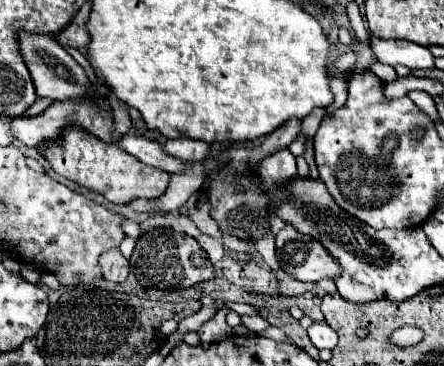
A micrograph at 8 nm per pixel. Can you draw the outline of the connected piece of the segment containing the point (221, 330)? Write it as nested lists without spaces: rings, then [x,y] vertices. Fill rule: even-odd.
[[[223,307],[210,321],[206,321],[206,323],[198,329],[200,341],[212,341],[212,343],[214,343],[214,341],[221,341],[233,335],[233,329],[226,323],[228,311],[229,309],[227,307]]]

